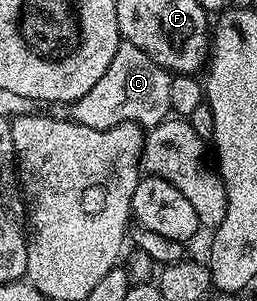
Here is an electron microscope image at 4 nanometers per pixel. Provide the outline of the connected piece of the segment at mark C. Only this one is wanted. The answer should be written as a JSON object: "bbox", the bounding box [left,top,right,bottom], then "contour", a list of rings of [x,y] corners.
{"bbox":[67,40,171,130],"contour":[[[121,40],[110,66],[82,98],[67,106],[67,116],[75,123],[96,130],[106,130],[125,122],[134,122],[144,129],[156,127],[171,112],[171,72],[153,61],[132,42]]]}

